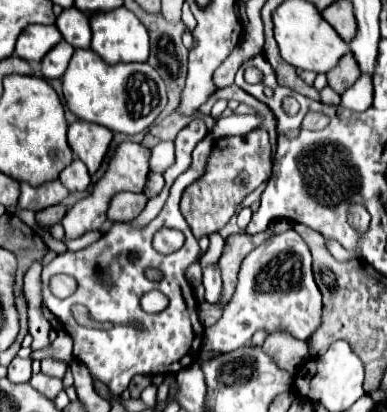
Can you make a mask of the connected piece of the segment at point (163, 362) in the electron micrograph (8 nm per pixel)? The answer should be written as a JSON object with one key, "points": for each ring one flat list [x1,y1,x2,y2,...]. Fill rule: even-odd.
{"points":[[206,136,192,152,190,168,184,174,180,174,172,184,170,196,162,212,148,226,132,228,128,222,114,222,112,228,106,234,102,234,98,242,78,252,68,250,64,254,58,254,42,270,42,304,62,322,64,330,74,340,76,360,82,362,92,376,100,378,112,390,112,394,122,394,128,388,134,374,176,374,182,368,196,362,198,358,200,336,194,334,194,326,202,324,198,320,198,302,194,298,192,286,184,278,184,270,188,268,188,264,202,258,202,250,196,238,192,236,184,216,180,214,178,204,182,192,204,174,210,148,212,148,212,138],[164,226,176,228,186,236,184,246,168,256,152,248,152,236,156,234,156,230],[132,254,136,254,134,260,130,258],[146,268,160,268,164,272,164,278,160,282,150,282,144,276],[54,274,68,274,76,278,78,282,76,292,64,300,52,296,48,280],[148,290,160,290,170,298,170,304,164,312,146,314,140,308,140,298],[72,304,84,304,92,320,108,320,112,328,96,330,96,328,78,326,70,314]]}

